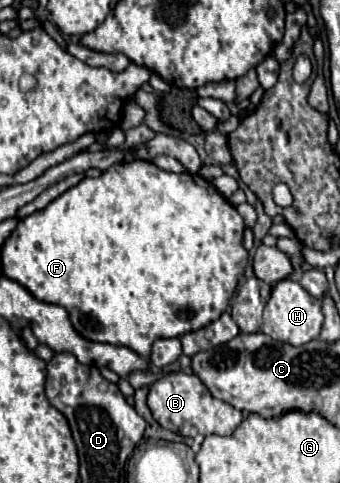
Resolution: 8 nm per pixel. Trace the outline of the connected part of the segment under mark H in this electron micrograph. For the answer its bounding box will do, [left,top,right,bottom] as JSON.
[262,278,324,346]

